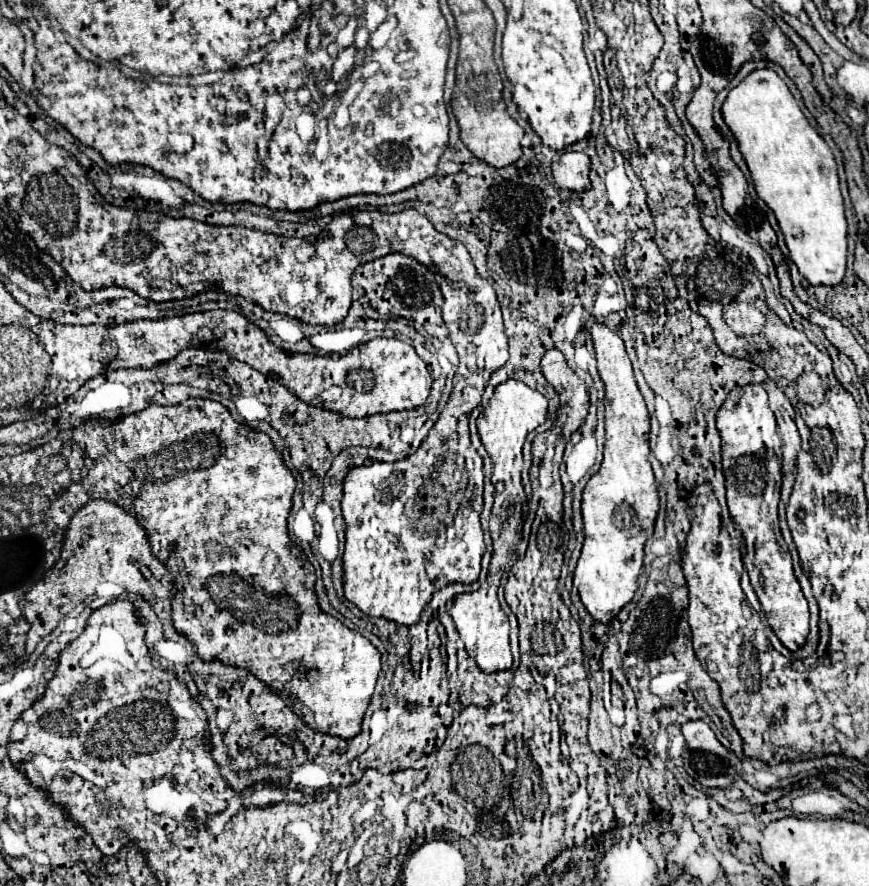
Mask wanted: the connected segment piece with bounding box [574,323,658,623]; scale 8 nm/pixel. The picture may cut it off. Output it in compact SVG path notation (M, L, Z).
M594 323L590 335L596 349L598 373L606 385L606 445L604 461L598 473L590 477L582 495L584 545L574 571L574 587L578 589L588 613L600 623L610 623L636 593L636 579L642 571L644 559L644 543L654 533L658 493L648 461L650 415L636 387L624 341L604 323Z

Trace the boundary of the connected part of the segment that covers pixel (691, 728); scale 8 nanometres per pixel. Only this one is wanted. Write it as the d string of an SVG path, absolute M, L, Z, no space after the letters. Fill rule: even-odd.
M688 721L682 725L682 735L686 739L686 747L688 747L688 755L686 755L686 771L692 779L696 779L700 785L706 787L720 787L720 789L728 789L730 785L742 789L744 797L752 803L752 805L760 805L760 803L768 803L768 795L752 789L748 783L744 783L744 779L734 771L734 767L728 761L728 749L716 739L714 731L704 723L704 721Z

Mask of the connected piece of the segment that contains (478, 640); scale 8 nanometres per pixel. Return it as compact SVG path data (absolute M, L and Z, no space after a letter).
M496 545L492 561L490 561L490 571L488 571L488 581L472 593L460 593L454 597L448 613L454 619L454 625L460 633L460 639L466 645L466 651L470 657L476 659L478 667L484 673L492 673L492 671L504 671L512 667L512 655L510 655L510 643L508 643L508 633L510 633L510 625L508 625L508 617L502 611L496 591L500 585L500 579L504 575L504 565L508 565L514 555L516 555L516 547L518 545Z

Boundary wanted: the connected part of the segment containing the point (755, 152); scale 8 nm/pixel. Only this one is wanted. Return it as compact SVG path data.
M756 69L740 85L730 89L722 105L722 117L738 141L758 197L774 211L778 219L790 259L796 263L798 271L812 285L838 285L846 271L846 217L836 173L838 167L828 143L808 123L790 89L772 69Z

